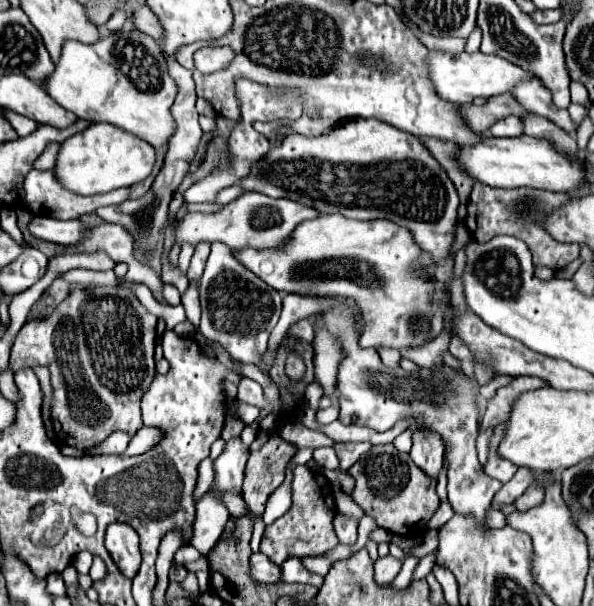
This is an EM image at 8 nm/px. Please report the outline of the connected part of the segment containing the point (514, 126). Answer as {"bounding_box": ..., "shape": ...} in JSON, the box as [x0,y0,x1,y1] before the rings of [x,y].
{"bounding_box":[489,116,523,136],"shape":[[[507,116],[497,120],[491,128],[489,128],[491,136],[521,136],[523,134],[523,126],[521,120],[515,116]]]}

